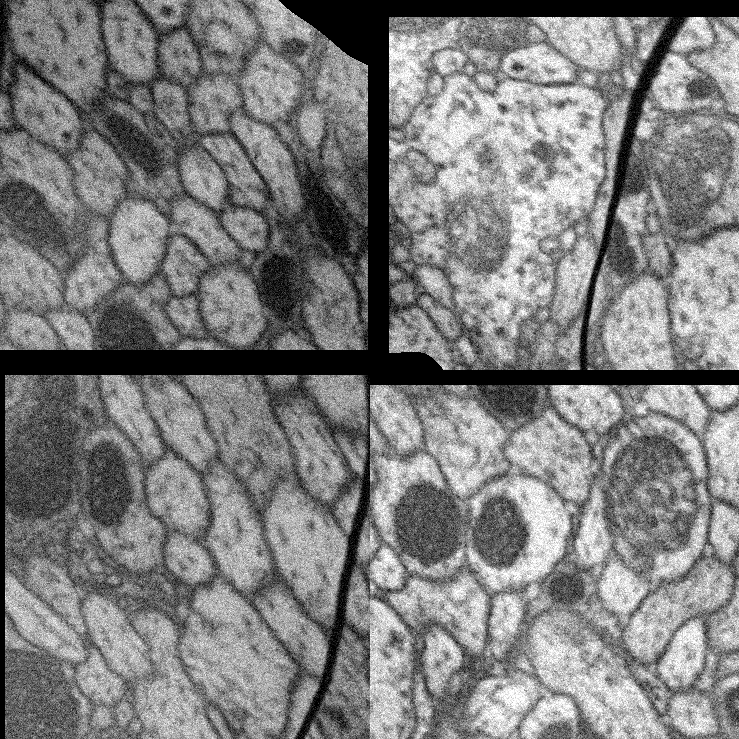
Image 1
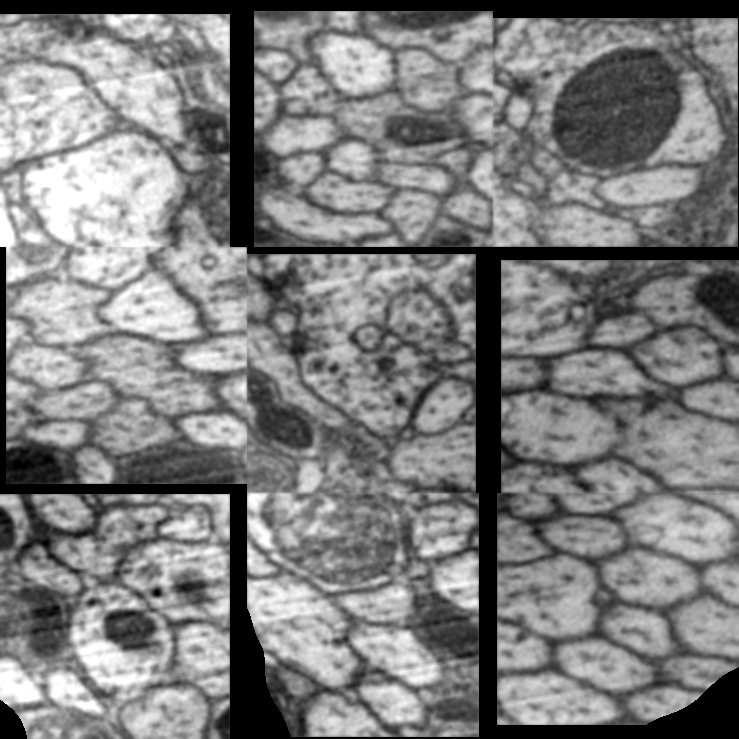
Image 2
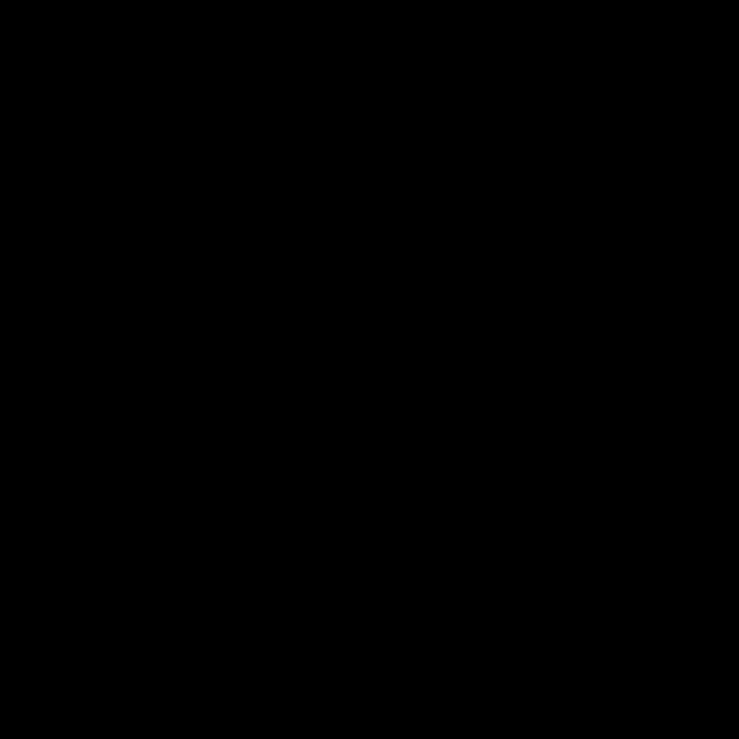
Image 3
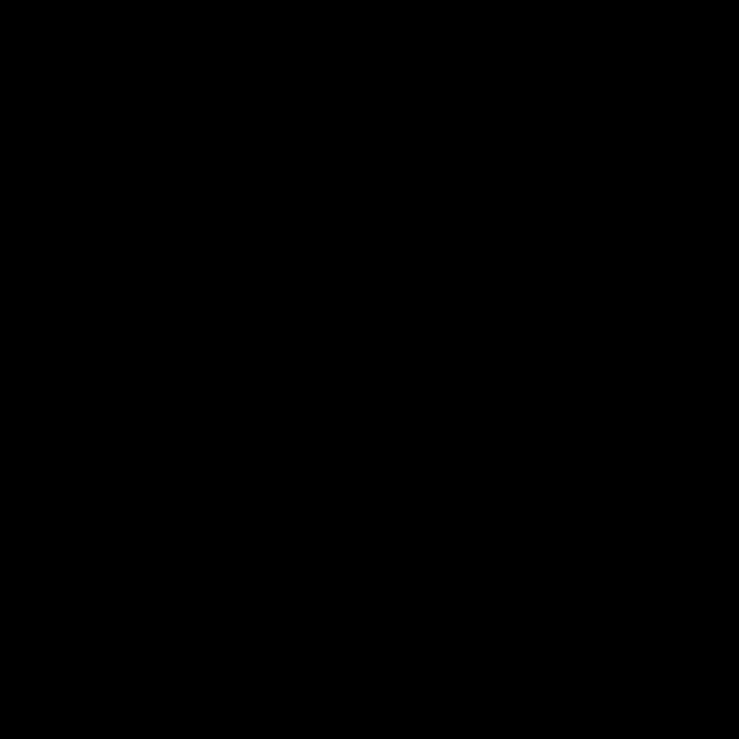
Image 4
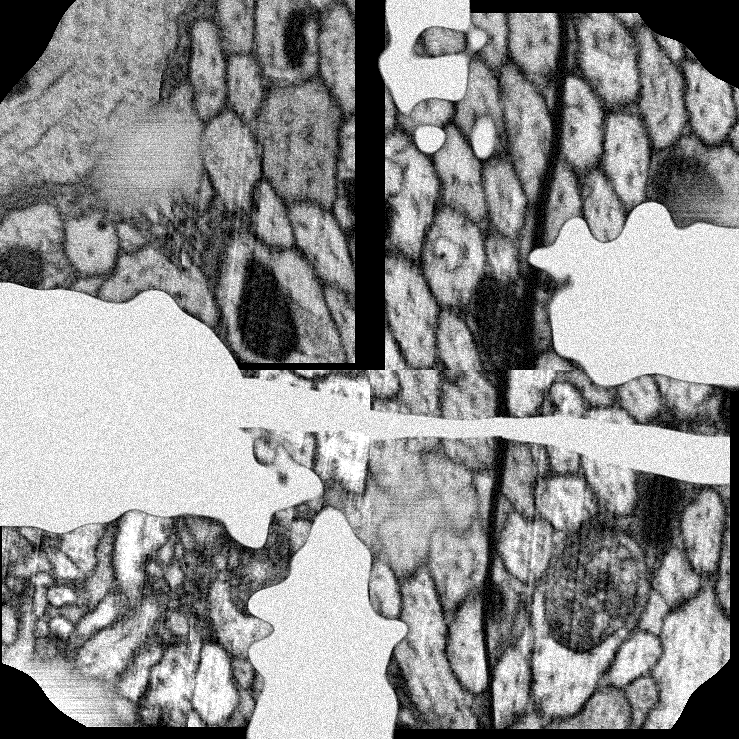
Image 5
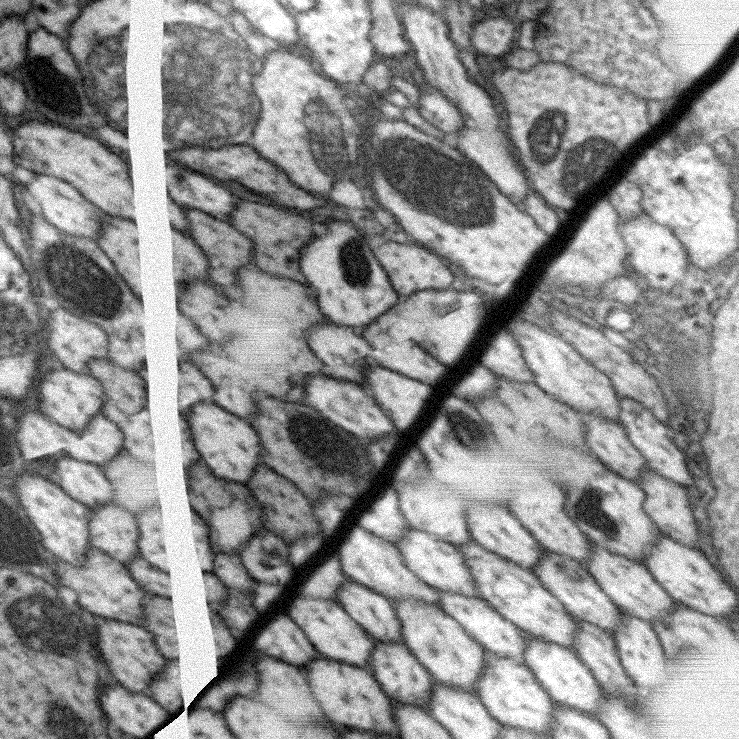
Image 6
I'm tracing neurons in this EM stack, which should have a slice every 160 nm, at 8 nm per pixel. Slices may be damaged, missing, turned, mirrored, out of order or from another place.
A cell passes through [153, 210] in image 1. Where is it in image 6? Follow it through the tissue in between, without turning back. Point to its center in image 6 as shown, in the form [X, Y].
[228, 446]

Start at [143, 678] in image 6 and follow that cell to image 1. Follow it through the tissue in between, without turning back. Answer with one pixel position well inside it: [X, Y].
[271, 86]

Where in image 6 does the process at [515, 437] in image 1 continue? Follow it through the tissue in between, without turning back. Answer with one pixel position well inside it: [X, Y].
[74, 342]

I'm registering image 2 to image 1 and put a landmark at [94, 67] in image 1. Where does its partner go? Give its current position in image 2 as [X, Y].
[531, 611]

